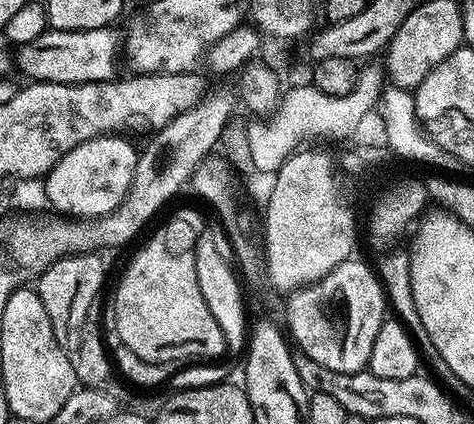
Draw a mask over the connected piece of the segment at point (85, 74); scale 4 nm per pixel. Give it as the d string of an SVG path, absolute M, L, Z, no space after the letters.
M113 27L83 32L47 30L41 42L17 45L18 68L31 81L44 84L84 84L109 81L115 75L114 58L119 57L120 40L114 37Z

